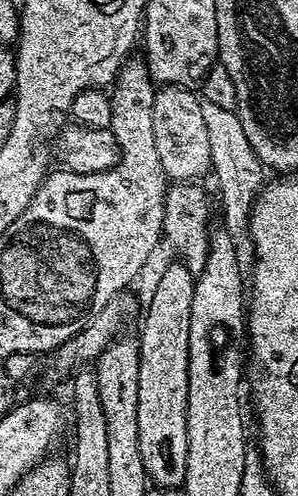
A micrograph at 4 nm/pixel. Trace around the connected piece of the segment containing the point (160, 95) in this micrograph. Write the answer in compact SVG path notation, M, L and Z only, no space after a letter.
M163 85L155 91L152 108L152 132L155 133L156 152L159 153L160 164L169 181L192 182L211 171L211 148L208 141L208 128L204 125L204 115L201 113L201 97L197 97L193 89L182 86Z

